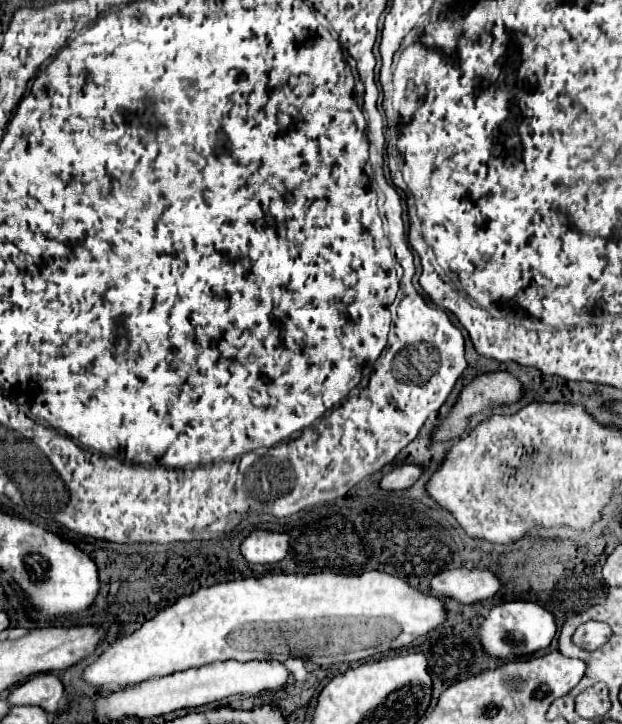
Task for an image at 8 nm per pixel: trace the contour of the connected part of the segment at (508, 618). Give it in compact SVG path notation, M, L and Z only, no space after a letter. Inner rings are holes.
M513 600L495 606L489 616L483 620L479 628L479 638L483 648L501 660L511 660L517 656L527 656L527 654L537 654L545 648L549 648L553 636L557 632L553 616L539 604L535 602L525 602L525 600Z

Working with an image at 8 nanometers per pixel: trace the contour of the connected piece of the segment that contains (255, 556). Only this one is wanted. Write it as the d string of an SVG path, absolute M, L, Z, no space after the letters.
M253 530L241 542L241 554L251 564L273 564L285 558L289 550L289 534Z

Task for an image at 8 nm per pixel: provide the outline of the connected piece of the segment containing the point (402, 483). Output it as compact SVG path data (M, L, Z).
M403 464L399 468L395 468L393 472L385 474L381 478L381 488L387 488L387 490L403 490L403 488L409 488L415 484L415 480L419 480L419 476L425 472L425 466L419 466L419 464Z

